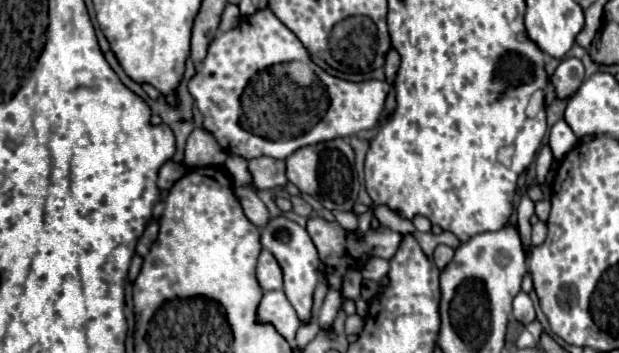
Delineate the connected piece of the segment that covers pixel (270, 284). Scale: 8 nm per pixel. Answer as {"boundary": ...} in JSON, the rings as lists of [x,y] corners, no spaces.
{"boundary":[[[268,250],[260,252],[258,266],[256,266],[256,278],[262,286],[262,290],[280,290],[282,288],[282,268]]]}

